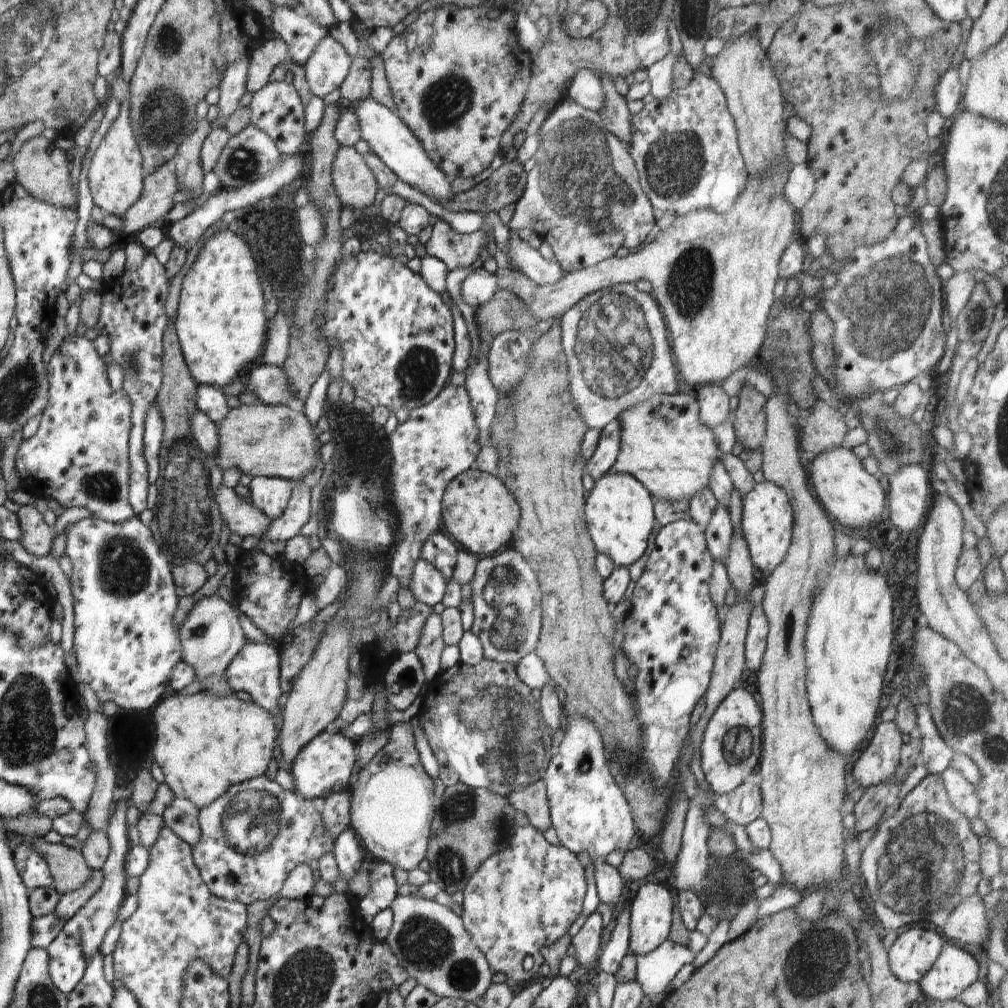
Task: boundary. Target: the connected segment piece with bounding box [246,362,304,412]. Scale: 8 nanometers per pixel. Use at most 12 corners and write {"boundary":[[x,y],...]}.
{"boundary":[[264,362],[247,374],[262,403],[304,411],[280,367]]}

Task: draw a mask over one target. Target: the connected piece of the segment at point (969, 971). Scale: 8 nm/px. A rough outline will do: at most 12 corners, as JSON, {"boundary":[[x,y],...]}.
{"boundary":[[945,943],[918,984],[932,1000],[957,999],[978,962]]}

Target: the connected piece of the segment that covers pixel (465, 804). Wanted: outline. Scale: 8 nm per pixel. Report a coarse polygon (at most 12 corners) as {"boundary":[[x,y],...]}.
{"boundary":[[464,783],[434,802],[429,880],[452,896],[510,844],[516,811]]}

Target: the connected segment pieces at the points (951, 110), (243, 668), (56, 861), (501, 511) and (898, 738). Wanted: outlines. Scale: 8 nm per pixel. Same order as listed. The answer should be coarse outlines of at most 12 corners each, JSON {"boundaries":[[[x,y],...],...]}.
{"boundaries":[[[957,68],[941,74],[935,108],[945,118],[963,109],[964,86]],[[248,640],[226,669],[272,718],[280,710],[280,659]],[[22,837],[45,858],[61,895],[92,880],[81,849]],[[497,476],[448,483],[446,530],[473,555],[512,545],[521,512]],[[882,720],[854,763],[864,790],[889,781],[898,768],[902,734]]]}

